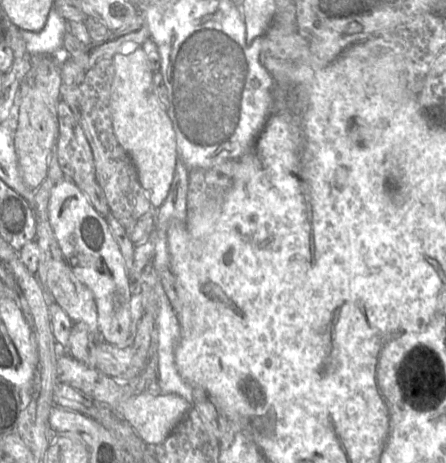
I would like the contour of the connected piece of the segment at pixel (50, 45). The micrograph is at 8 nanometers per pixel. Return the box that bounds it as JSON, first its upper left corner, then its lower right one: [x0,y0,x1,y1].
[21,7,68,55]

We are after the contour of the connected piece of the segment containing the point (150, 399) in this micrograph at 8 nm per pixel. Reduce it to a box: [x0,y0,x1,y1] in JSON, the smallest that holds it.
[112,393,191,447]

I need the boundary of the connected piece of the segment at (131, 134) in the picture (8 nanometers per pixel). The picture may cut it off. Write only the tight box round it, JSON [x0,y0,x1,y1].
[111,42,178,208]

